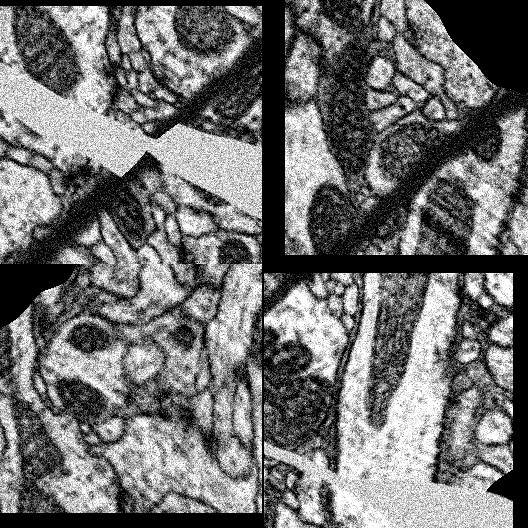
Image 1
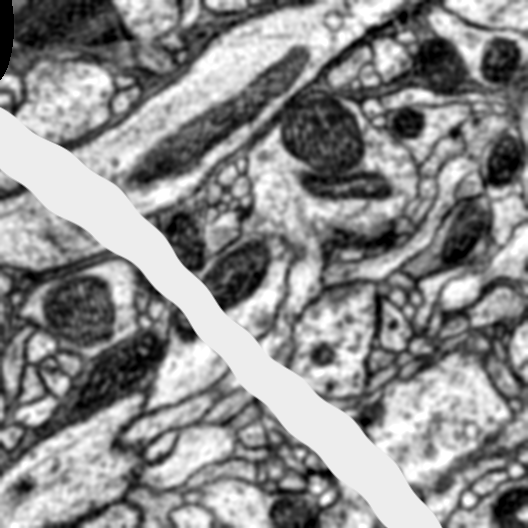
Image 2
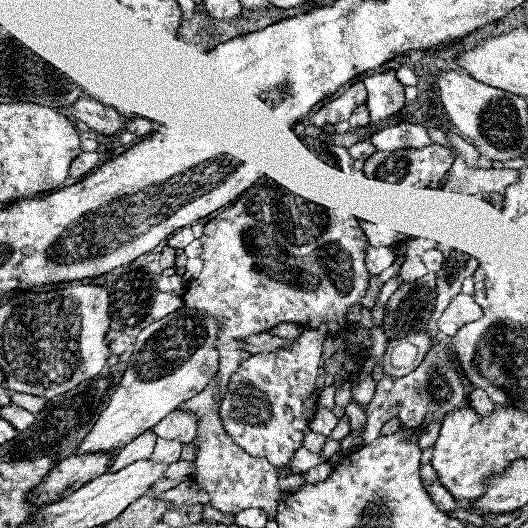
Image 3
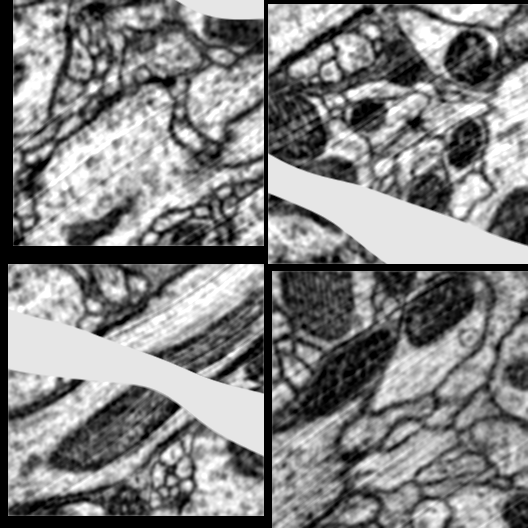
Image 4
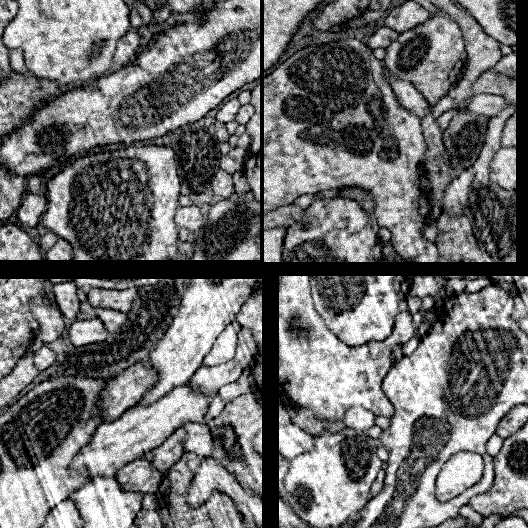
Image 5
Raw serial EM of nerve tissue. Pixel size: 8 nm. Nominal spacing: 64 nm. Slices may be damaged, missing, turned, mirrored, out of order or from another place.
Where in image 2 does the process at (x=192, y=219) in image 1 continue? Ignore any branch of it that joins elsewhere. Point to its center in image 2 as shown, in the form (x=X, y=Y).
(x=428, y=186)

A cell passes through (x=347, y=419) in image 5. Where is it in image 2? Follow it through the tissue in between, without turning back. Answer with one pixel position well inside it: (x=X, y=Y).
(x=292, y=482)

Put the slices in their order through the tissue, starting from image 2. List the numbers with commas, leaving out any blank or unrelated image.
2, 4, 3, 1, 5

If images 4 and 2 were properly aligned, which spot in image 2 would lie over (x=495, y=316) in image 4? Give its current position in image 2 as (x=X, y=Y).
(x=286, y=292)

